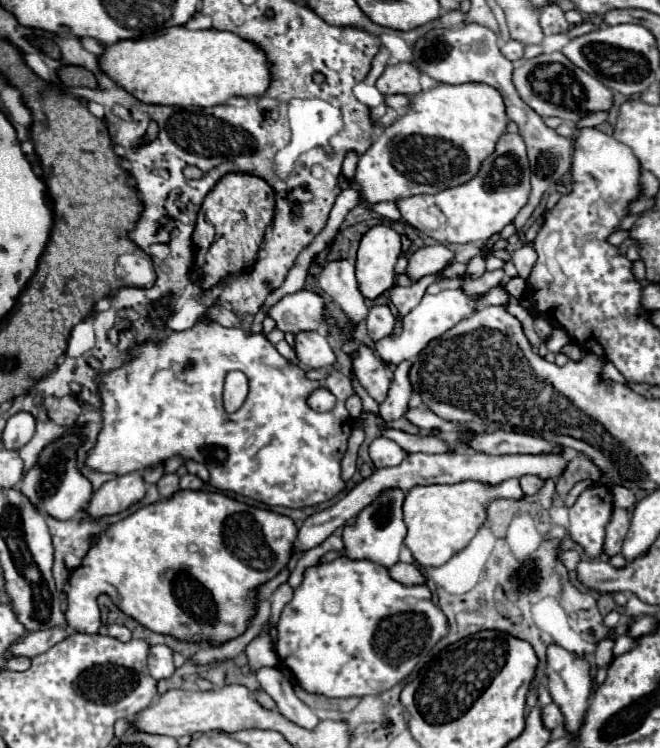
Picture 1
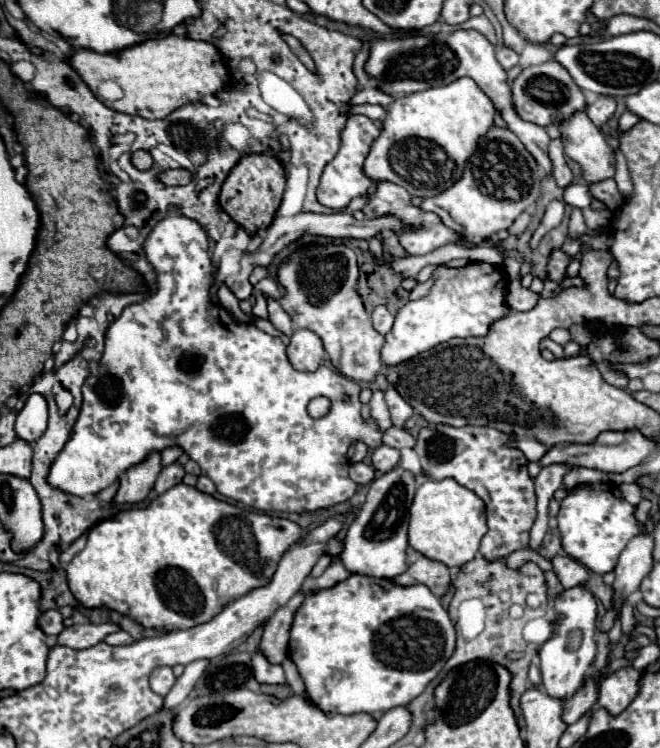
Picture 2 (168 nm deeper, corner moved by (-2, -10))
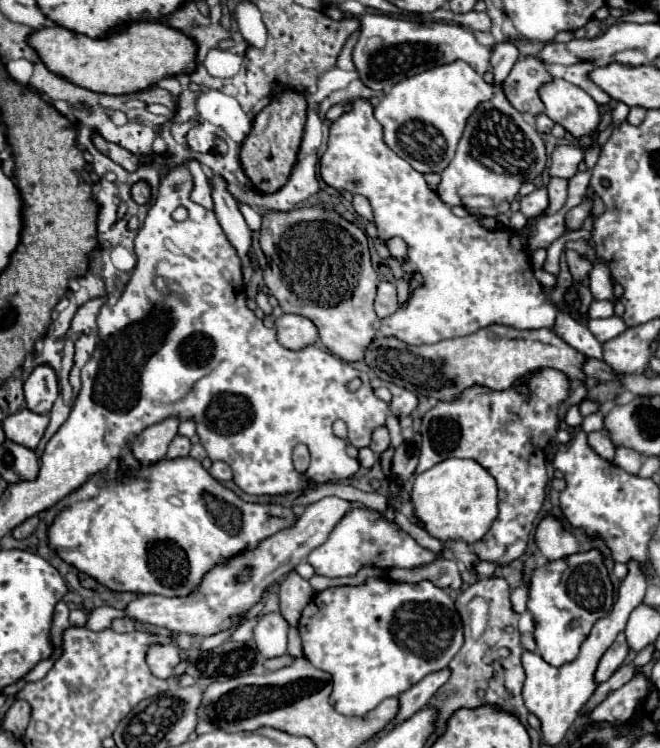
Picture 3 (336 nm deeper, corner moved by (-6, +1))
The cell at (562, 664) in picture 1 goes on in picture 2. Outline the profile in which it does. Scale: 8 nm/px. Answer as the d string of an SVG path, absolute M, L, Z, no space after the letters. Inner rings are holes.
M583 586L565 590L557 600L555 606L567 616L561 624L555 628L555 636L549 638L541 650L541 676L543 676L543 688L549 696L555 696L559 700L569 700L575 696L575 692L583 686L583 680L589 674L589 668L595 660L595 616L597 616L597 604L591 592Z

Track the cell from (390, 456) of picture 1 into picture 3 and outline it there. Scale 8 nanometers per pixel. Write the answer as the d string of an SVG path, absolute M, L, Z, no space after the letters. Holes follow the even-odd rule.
M379 427L379 429L375 429L373 431L373 435L371 435L371 449L379 455L379 453L383 453L387 447L389 447L389 433L387 433L387 429L385 427Z

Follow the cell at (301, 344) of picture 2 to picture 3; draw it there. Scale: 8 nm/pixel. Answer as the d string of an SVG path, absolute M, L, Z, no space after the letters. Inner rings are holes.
M283 313L281 317L275 319L275 331L277 331L277 341L293 351L317 343L319 339L315 325L311 325L307 317L295 317L289 313Z

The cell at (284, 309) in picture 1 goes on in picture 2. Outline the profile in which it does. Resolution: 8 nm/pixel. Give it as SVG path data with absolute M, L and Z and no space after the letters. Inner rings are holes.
M263 278L255 288L261 290L263 294L267 294L273 300L281 300L283 298L283 290L277 286L277 282L273 278Z

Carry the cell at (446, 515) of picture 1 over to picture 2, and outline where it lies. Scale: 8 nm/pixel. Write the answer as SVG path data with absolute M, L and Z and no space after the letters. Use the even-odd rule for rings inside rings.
M423 480L411 506L409 546L447 568L465 566L475 558L481 542L481 536L477 536L477 508L479 512L485 512L485 506L477 502L477 494L459 486L455 480Z

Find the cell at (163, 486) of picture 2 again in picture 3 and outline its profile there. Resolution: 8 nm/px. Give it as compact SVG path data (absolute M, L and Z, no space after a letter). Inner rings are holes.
M177 435L171 445L169 445L169 451L167 451L167 457L169 459L175 459L175 457L187 457L189 455L189 449L191 449L191 443L187 437L183 435Z

